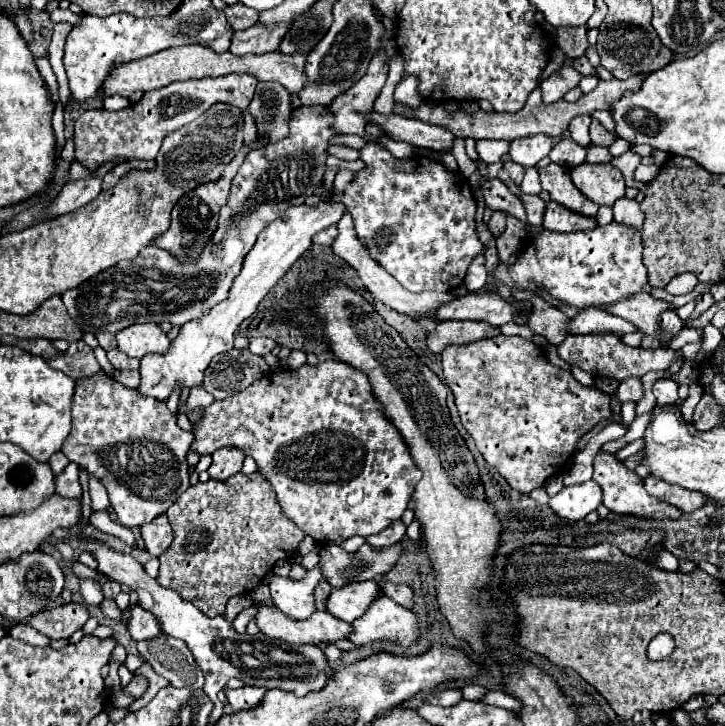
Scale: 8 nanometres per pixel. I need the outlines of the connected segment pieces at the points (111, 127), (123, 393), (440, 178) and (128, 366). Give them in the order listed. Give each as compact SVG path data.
M227 74L219 78L201 78L173 82L165 88L145 92L137 104L121 110L87 110L75 122L75 160L89 170L97 170L115 158L127 160L153 160L161 148L163 138L193 120L197 120L211 104L225 102L231 106L247 108L255 92L257 80L247 74Z
M97 372L75 380L71 414L73 428L61 450L71 462L101 480L123 526L151 522L189 488L185 454L193 436L177 426L177 416L167 408L165 400L141 396L139 388L127 388Z
M365 142L359 150L363 168L355 172L353 180L343 190L343 204L353 216L355 232L361 244L405 290L409 292L449 292L463 284L471 260L481 252L483 244L475 232L475 196L467 184L467 196L461 192L463 182L457 172L447 170L441 162L427 156L411 156L405 160L395 158L379 142Z
M109 350L107 356L109 356L109 362L111 362L117 370L137 370L137 368L139 368L139 360L129 358L127 354L123 354L123 352L119 352L119 350Z

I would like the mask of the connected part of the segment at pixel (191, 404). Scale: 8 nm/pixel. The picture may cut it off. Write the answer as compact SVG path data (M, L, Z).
M196 386L190 389L187 399L187 408L188 410L203 408L209 406L209 404L212 404L214 401L213 396L209 394L203 386Z

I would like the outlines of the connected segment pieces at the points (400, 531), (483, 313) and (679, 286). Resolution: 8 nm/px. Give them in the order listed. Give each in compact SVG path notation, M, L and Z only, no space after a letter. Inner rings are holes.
M395 520L395 522L387 528L387 530L379 532L379 534L375 534L375 536L369 536L369 538L367 538L367 544L375 546L375 548L385 548L385 546L391 546L391 544L395 544L395 542L403 540L405 530L407 530L407 528L405 528L403 520Z
M483 292L441 304L433 314L437 320L475 320L501 326L513 320L515 308L501 296L487 296Z
M683 272L683 274L679 274L679 276L675 276L667 286L665 286L665 292L669 292L669 294L687 294L687 292L691 292L693 288L695 288L695 284L697 284L697 276L693 274L693 272Z

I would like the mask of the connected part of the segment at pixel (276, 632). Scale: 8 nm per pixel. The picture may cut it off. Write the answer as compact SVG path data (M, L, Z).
M255 602L253 606L257 610L255 622L259 630L271 638L287 640L289 644L335 642L339 638L347 638L347 632L351 632L351 624L337 620L329 612L317 610L307 620L293 620L279 608L265 602Z

